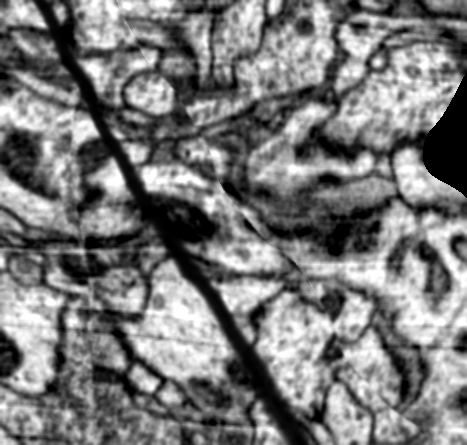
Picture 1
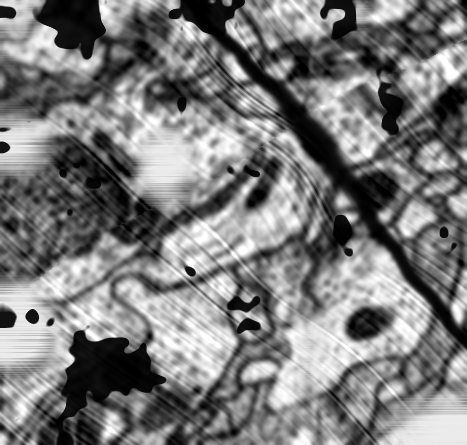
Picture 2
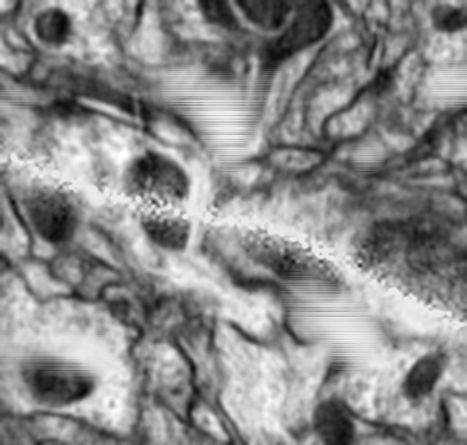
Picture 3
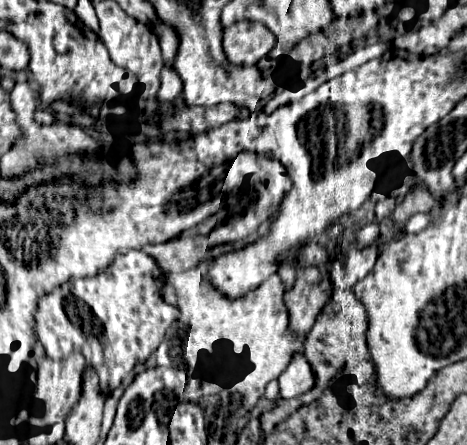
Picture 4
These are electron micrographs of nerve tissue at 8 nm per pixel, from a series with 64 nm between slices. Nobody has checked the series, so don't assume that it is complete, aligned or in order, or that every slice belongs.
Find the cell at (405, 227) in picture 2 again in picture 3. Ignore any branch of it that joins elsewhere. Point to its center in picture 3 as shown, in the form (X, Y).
(11, 238)

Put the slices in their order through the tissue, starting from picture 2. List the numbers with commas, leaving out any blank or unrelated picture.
2, 3, 4, 1

